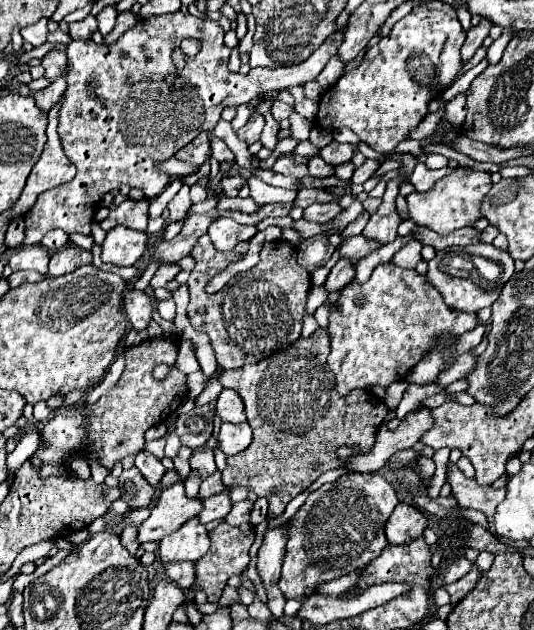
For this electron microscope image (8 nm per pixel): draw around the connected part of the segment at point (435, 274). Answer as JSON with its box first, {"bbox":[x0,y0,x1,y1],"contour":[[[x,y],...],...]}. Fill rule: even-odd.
{"bbox":[426,243,514,313],"contour":[[[486,243],[466,245],[466,247],[450,247],[450,249],[438,251],[436,257],[428,265],[430,265],[430,269],[428,269],[426,277],[444,295],[446,305],[452,307],[452,309],[462,309],[462,311],[472,311],[472,313],[476,313],[482,307],[490,307],[498,299],[502,285],[514,275],[514,259],[508,255],[508,251],[496,249],[494,245],[486,245]],[[474,255],[490,259],[490,261],[494,261],[502,267],[496,281],[488,281],[478,273],[478,269],[472,263]]]}

